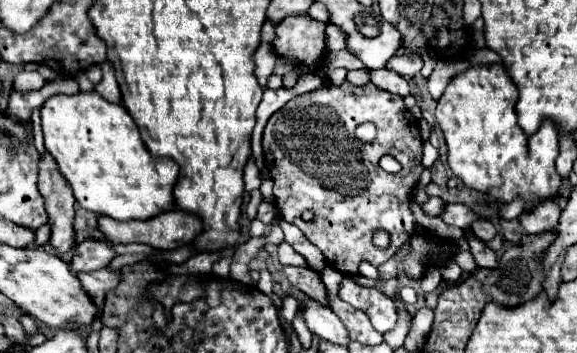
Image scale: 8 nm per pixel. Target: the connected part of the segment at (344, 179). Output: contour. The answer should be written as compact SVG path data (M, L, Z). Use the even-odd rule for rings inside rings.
M323 81L319 89L291 99L283 109L271 115L263 133L263 151L265 165L275 183L273 195L277 211L285 221L297 225L303 235L321 249L327 263L345 277L353 277L361 261L369 261L375 267L383 265L413 235L415 217L409 205L409 195L419 185L419 177L425 169L421 163L423 139L419 123L407 111L401 95L383 91L373 83L367 83L367 87L355 87L349 81L343 81L341 85ZM367 121L377 125L377 139L373 143L363 143L355 137L355 127ZM381 155L393 155L403 169L399 173L383 171L379 167ZM303 211L313 211L315 217L311 221L303 221ZM377 231L385 231L389 235L387 249L375 247L373 237Z

